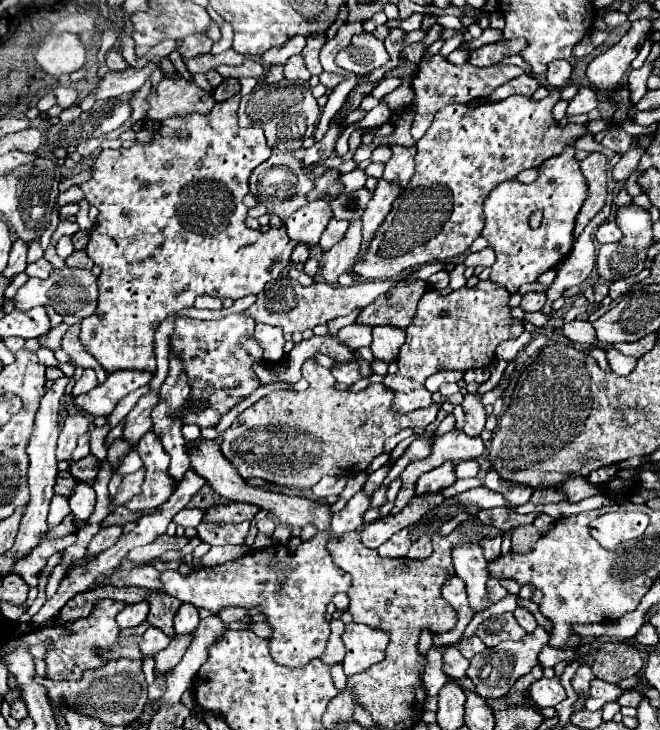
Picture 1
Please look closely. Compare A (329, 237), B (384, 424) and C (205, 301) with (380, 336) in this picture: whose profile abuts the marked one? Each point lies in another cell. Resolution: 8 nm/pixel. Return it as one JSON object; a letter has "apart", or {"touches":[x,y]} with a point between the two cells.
{"A":"apart","B":"apart","C":"apart"}

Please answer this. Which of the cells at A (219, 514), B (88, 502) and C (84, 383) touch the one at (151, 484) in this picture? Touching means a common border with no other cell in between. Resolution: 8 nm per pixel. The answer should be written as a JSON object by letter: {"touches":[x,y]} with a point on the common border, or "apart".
{"A":"apart","B":"apart","C":"apart"}

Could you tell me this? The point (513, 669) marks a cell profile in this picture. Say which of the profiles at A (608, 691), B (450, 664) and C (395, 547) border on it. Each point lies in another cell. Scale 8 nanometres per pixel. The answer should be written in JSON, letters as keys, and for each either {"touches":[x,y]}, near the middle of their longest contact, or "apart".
{"A":"apart","B":{"touches":[467,668]},"C":"apart"}

